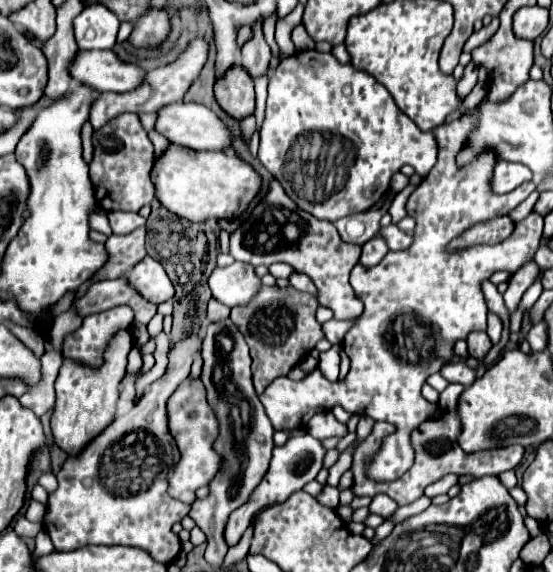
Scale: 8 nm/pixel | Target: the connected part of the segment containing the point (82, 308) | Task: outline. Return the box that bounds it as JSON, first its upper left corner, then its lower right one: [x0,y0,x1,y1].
[75,278,157,324]

